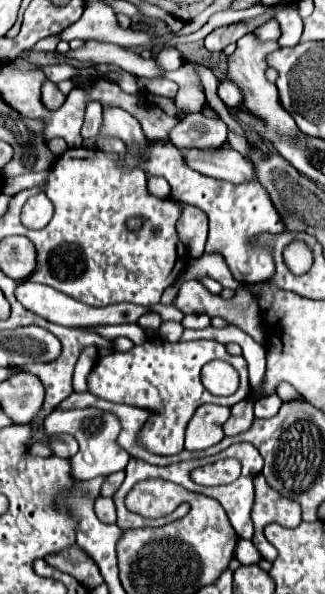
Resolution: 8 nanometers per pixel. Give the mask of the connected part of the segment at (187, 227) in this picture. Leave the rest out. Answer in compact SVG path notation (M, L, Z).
M181 204L181 218L177 220L179 238L187 248L189 256L198 258L204 253L207 241L207 216L195 206Z

